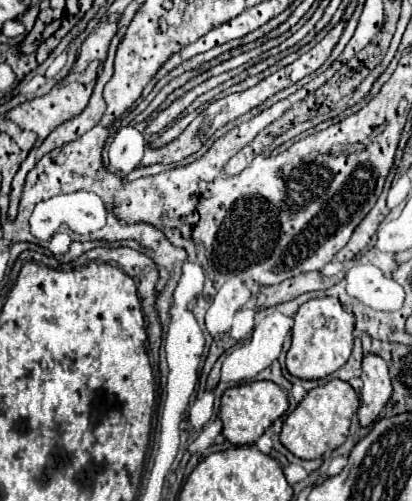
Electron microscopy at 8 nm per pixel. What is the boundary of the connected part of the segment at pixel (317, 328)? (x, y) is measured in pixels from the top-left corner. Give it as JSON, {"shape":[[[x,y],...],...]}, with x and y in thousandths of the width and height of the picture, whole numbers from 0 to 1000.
{"shape":[[[757,595],[728,611],[709,651],[709,691],[694,711],[694,735],[733,758],[777,758],[830,735],[854,703],[859,627],[840,623],[820,595]]]}

